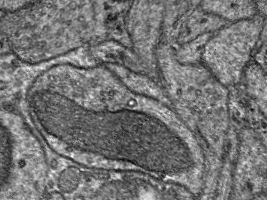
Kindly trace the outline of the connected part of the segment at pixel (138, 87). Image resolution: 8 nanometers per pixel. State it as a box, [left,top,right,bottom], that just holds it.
[104,63,173,108]

